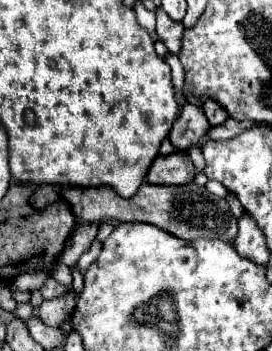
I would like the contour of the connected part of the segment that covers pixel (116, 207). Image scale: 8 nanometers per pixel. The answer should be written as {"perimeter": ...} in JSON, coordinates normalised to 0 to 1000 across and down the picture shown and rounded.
{"perimeter":[[[526,521],[496,561],[452,567],[415,533],[371,527],[371,533],[224,533],[224,561],[268,584],[276,618],[290,618],[313,635],[379,635],[386,624],[423,624],[438,635],[452,630],[518,630],[570,641],[643,675],[665,675],[680,687],[717,687],[724,675],[768,675],[768,681],[827,681],[849,692],[849,681],[871,670],[871,624],[849,613],[842,584],[827,567],[805,567],[776,556],[754,533],[732,533],[717,521],[688,527],[555,527]]]}

